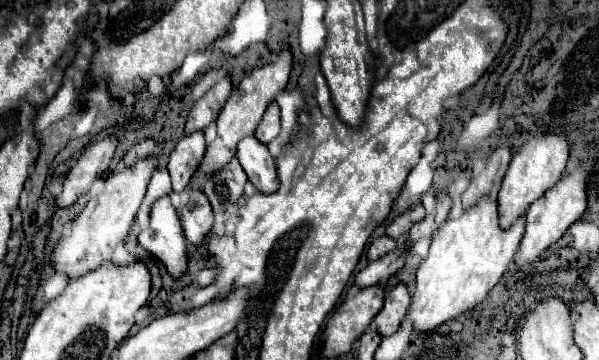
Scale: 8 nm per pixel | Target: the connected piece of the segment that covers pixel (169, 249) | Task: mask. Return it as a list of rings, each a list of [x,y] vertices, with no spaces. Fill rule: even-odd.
[[[170,196],[158,198],[150,208],[150,224],[138,234],[144,250],[152,252],[168,272],[178,278],[186,270],[186,238]]]

